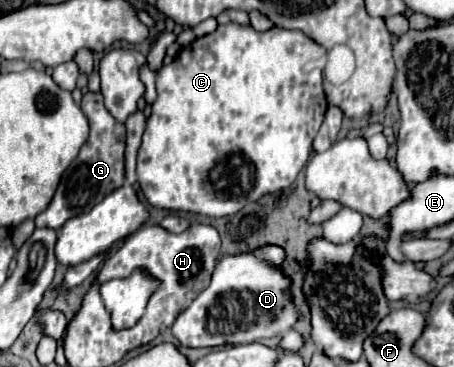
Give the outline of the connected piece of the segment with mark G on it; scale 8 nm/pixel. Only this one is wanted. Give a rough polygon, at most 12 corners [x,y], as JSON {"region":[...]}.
{"region":[[83,95],[91,135],[37,227],[59,229],[125,181],[125,125]]}

